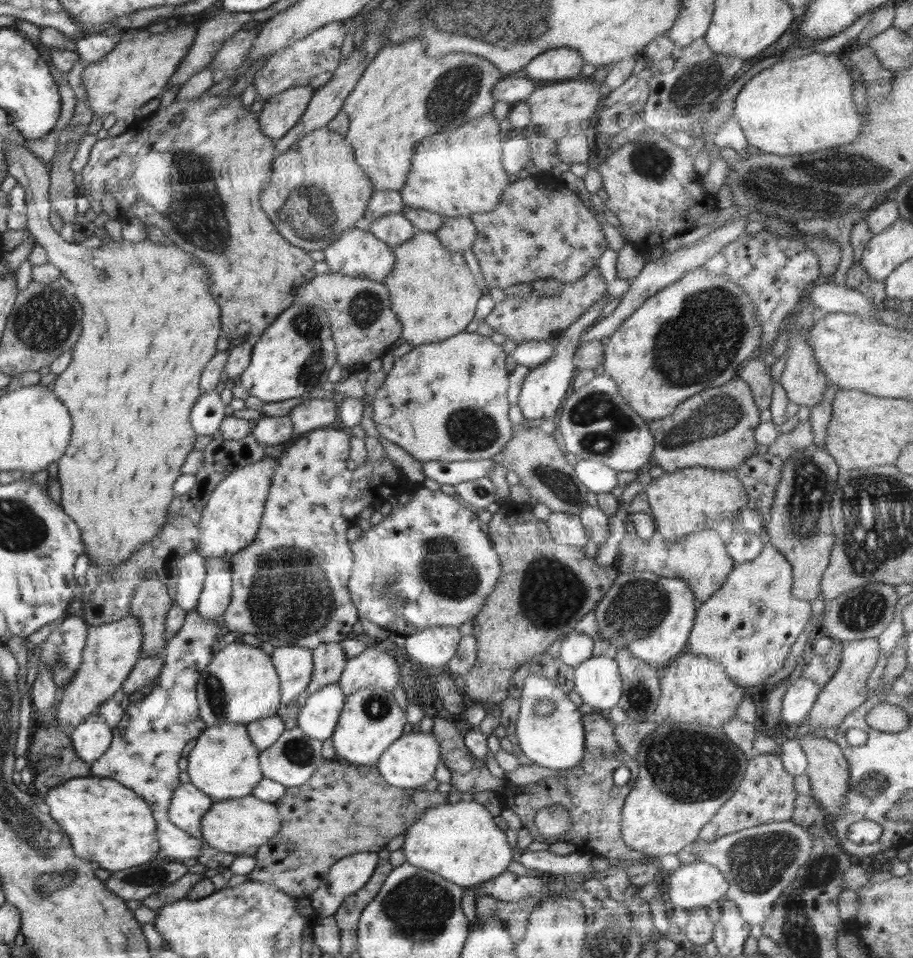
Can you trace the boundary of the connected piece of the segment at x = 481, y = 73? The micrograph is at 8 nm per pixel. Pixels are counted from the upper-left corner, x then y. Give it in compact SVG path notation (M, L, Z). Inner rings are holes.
M418 37L403 43L385 44L366 67L342 108L349 119L349 129L344 137L353 147L355 161L362 167L362 172L369 176L373 190L400 192L406 184L411 158L422 138L438 132L450 132L474 118L490 114L496 102L492 89L502 77L504 73L500 72L494 63L472 53L449 52L441 57L428 58L425 44Z

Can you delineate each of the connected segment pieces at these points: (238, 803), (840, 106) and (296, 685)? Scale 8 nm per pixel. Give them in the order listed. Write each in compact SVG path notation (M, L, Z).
M246 796L232 800L214 800L212 807L202 818L202 839L218 851L235 855L253 853L259 846L265 845L282 828L282 817L274 803Z
M811 52L810 54L803 55L800 58L790 58L790 60L780 61L769 68L762 68L756 76L753 76L745 85L735 98L733 114L738 121L738 125L744 131L747 138L747 144L754 146L759 150L766 151L780 156L804 154L809 152L816 152L816 150L824 150L824 148L832 148L832 146L840 146L840 144L848 144L852 142L858 134L860 134L860 122L856 118L856 110L852 104L852 84L857 78L856 73L850 71L841 62L839 53L823 53Z
M299 646L280 647L275 648L271 653L271 659L279 676L282 706L294 703L297 696L306 690L308 683L312 680L313 651L309 648L302 648Z

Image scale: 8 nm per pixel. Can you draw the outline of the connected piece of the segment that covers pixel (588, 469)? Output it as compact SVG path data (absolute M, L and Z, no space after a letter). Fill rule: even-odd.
M579 460L574 470L578 480L591 492L610 493L617 486L616 470L612 470L602 462Z

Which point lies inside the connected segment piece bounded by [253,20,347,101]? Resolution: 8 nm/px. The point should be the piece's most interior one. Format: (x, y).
(311, 60)

